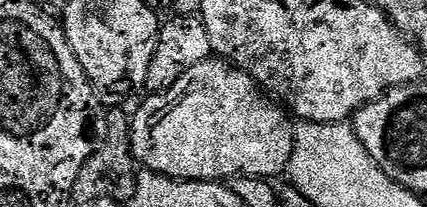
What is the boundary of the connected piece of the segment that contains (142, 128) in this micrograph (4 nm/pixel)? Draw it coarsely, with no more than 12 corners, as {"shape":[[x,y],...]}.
{"shape":[[212,57],[131,119],[170,179],[274,180],[295,123]]}

